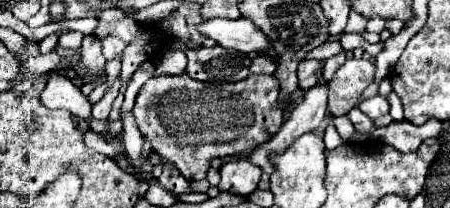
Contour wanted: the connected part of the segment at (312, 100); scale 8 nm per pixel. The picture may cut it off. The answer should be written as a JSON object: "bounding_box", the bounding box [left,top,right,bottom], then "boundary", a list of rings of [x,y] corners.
{"bounding_box":[248,86,328,190],"boundary":[[[326,86],[310,88],[306,92],[304,100],[290,112],[290,117],[282,124],[280,132],[272,140],[264,142],[264,146],[256,146],[256,150],[250,152],[248,160],[262,168],[262,180],[260,180],[262,190],[270,188],[270,174],[274,170],[270,156],[284,152],[302,134],[316,132],[324,124],[324,118],[328,116],[326,100],[328,100],[328,88]]]}

